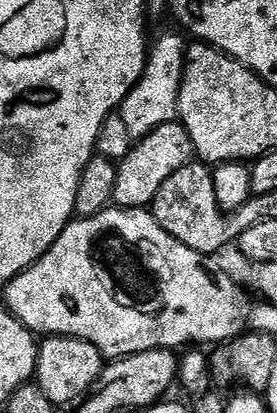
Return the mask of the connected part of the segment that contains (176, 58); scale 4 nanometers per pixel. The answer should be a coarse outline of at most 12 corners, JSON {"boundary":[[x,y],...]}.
{"boundary":[[163,34],[119,110],[135,139],[178,120],[187,41]]}

